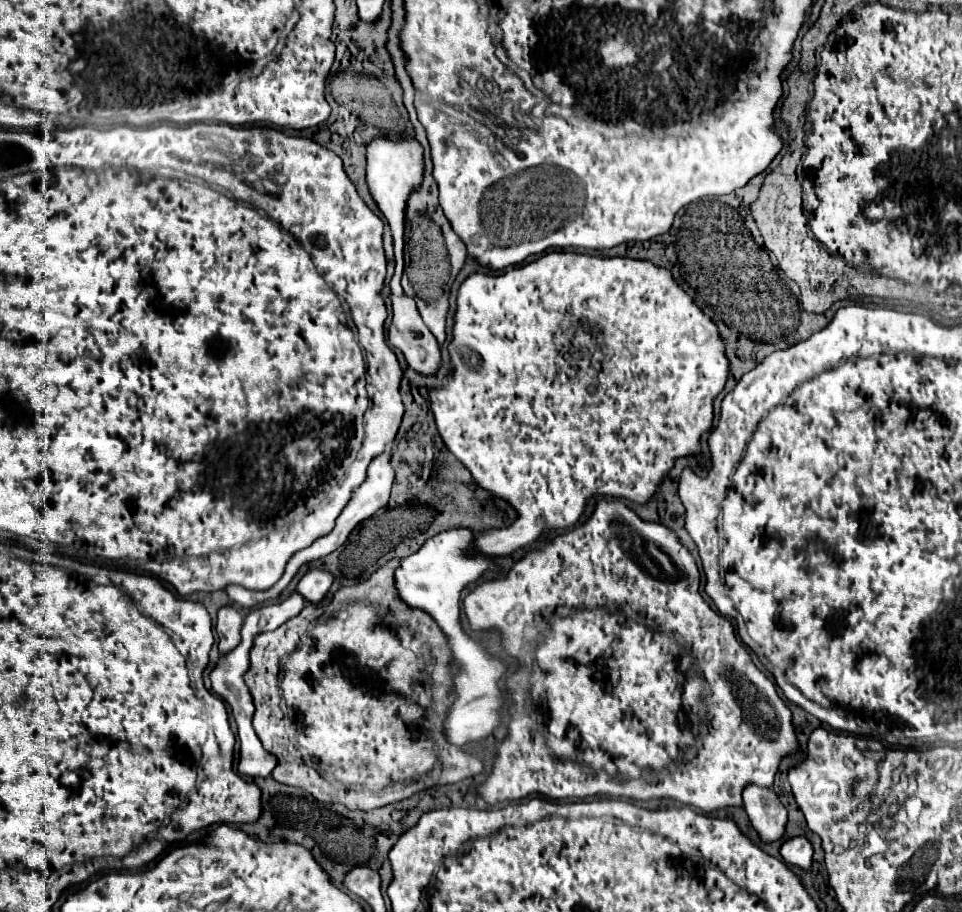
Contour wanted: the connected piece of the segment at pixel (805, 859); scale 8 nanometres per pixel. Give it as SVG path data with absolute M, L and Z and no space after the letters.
M793 837L781 845L781 857L785 863L793 863L795 867L807 871L813 863L813 847L805 837Z

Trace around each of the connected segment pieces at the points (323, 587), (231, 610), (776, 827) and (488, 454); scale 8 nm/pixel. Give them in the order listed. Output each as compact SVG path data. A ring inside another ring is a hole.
M311 569L309 573L303 575L303 579L297 585L297 593L303 595L305 603L317 605L325 599L329 587L333 583L333 575L329 571L321 571L321 569Z
M223 607L219 609L219 617L217 617L217 635L219 635L219 653L227 655L229 651L233 651L239 641L241 641L241 625L243 625L243 617L239 615L239 611L235 607Z
M749 785L743 791L743 807L763 843L783 839L787 825L787 811L771 789L759 789L757 785Z
M551 251L537 261L515 267L503 275L476 272L467 277L461 283L457 295L455 327L449 353L453 369L447 377L447 385L429 393L437 429L447 449L471 471L475 483L491 491L495 497L505 499L519 513L519 519L511 527L495 531L495 535L490 535L490 532L475 533L473 549L475 553L483 553L483 557L509 555L515 549L531 545L547 527L563 529L577 523L579 515L585 509L585 501L591 495L625 497L635 503L645 503L647 499L651 499L677 457L699 453L699 437L711 429L713 399L723 389L727 379L727 359L723 353L723 341L717 333L717 325L707 315L703 315L703 311L675 283L667 269L655 267L649 261L637 261L627 257L599 259L571 251ZM585 327L597 329L597 335L587 333Z

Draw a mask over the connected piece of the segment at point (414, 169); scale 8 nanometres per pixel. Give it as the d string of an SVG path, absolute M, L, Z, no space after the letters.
M373 139L369 145L369 161L367 161L367 185L371 189L371 195L375 203L379 205L381 213L391 225L393 233L393 245L395 245L395 275L391 279L391 291L393 295L403 295L401 287L401 273L403 273L403 247L405 247L405 211L407 201L413 191L417 191L423 183L423 171L425 171L425 159L423 159L423 147L415 139Z

